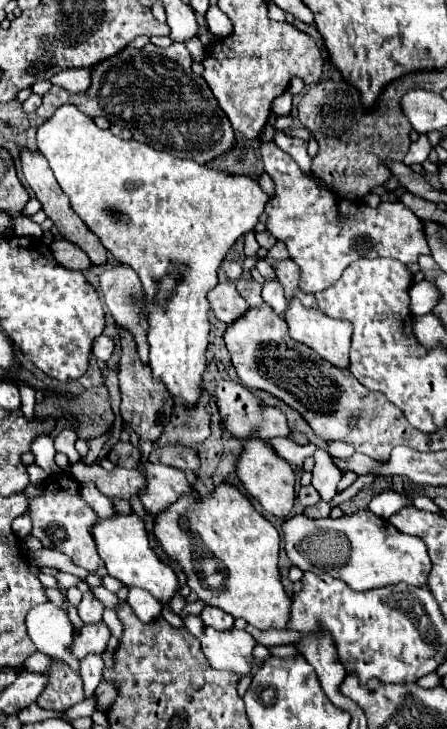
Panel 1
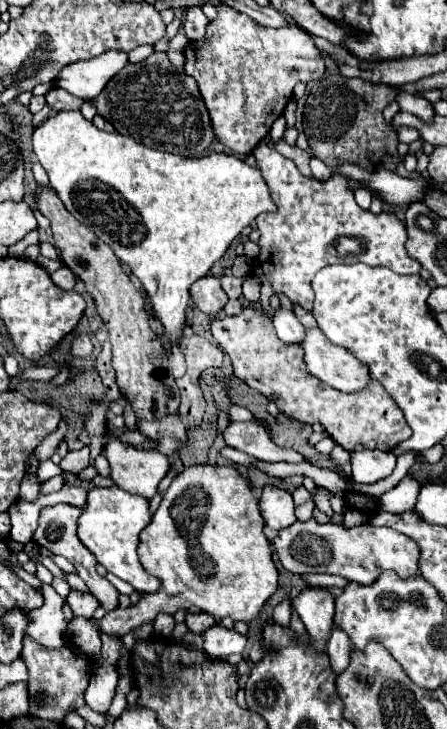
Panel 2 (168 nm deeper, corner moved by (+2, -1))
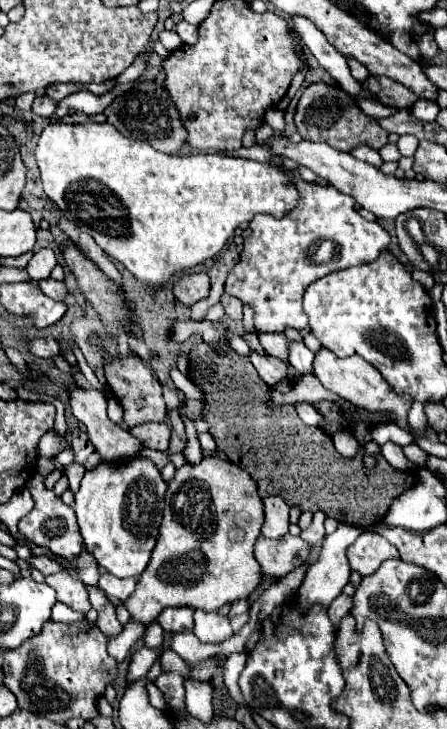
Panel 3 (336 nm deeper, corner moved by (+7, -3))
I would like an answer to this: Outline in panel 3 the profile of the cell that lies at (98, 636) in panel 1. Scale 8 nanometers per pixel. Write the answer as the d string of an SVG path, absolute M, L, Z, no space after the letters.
M204 457L196 465L182 465L176 469L172 481L168 481L166 507L160 523L160 535L152 551L148 567L138 577L136 591L124 601L132 613L132 621L142 621L150 625L162 609L166 607L194 607L204 611L218 611L226 603L250 597L262 581L262 571L254 559L254 543L260 537L260 527L264 523L262 499L256 491L254 479L232 461L220 457Z

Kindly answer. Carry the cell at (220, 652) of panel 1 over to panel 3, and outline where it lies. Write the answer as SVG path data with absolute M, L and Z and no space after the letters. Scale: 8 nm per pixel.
M196 611L194 613L194 635L202 643L222 643L232 635L230 619L220 613L206 613L206 611Z

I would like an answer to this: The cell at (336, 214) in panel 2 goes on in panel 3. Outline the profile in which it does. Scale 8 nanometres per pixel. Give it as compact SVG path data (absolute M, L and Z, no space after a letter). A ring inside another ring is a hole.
M296 179L296 187L300 201L284 219L274 219L270 215L256 215L252 219L252 235L244 239L240 261L226 277L224 293L254 309L254 325L258 333L284 333L288 327L298 331L306 329L308 315L302 309L306 287L332 271L370 263L390 245L388 231L376 221L362 219L354 209L354 199L350 195L336 191L332 185L322 187L300 179ZM324 239L336 243L336 255L332 261L316 265L312 257Z

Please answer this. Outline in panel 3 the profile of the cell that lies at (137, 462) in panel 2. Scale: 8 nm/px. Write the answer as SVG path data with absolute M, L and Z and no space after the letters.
M70 385L68 387L68 397L70 397L70 407L72 407L72 415L82 421L88 429L88 437L94 443L96 451L102 455L104 461L116 461L118 457L126 457L126 455L136 455L142 451L142 443L132 437L128 431L124 431L120 425L112 423L106 415L106 397L102 391L90 387L78 387L78 385Z

